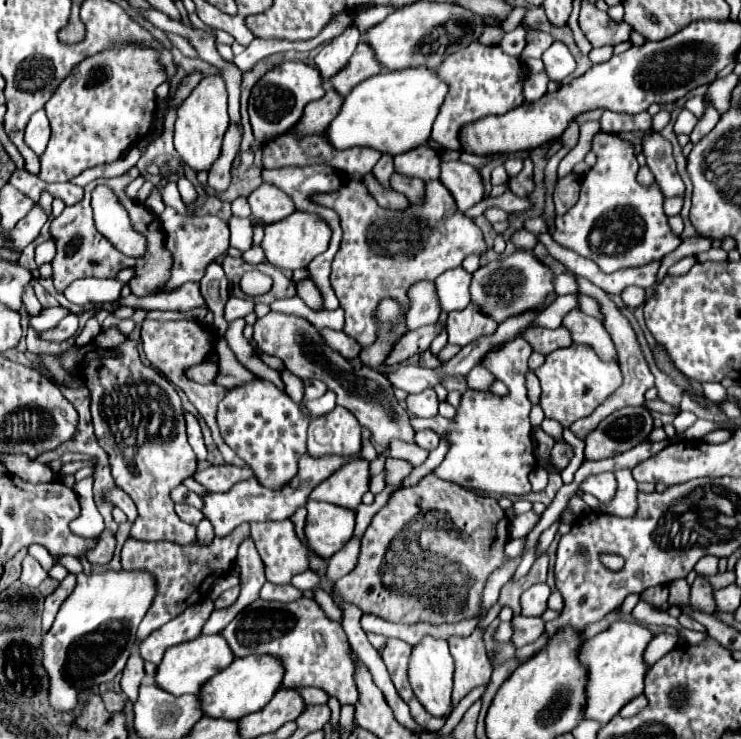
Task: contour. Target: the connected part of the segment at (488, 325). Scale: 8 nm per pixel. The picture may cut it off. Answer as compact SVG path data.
M471 302L463 310L449 312L447 316L447 334L451 344L465 346L471 340L477 340L479 336L495 332L497 324L495 320L483 312L483 308L475 302Z

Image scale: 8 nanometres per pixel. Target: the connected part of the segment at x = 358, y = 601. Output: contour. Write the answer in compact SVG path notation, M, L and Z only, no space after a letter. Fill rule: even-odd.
M429 474L417 486L393 492L389 502L373 516L361 540L361 552L355 570L335 582L333 594L349 604L359 606L363 612L373 612L389 622L459 622L477 614L487 576L507 562L503 554L507 540L507 516L503 516L503 510L499 504L495 504L495 500ZM435 556L441 556L445 564L431 564L431 558ZM449 564L455 564L457 580L439 580L439 574Z

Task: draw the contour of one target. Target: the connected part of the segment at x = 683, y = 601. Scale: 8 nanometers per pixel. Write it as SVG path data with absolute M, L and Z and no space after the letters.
M679 579L669 584L668 603L673 606L685 606L690 603L690 585L686 579Z

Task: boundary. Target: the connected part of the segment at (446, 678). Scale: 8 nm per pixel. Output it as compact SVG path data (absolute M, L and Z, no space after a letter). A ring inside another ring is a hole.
M423 636L419 644L411 648L409 656L409 684L417 696L417 700L427 708L433 716L445 716L451 714L451 688L453 688L453 672L455 672L455 660L451 658L449 646L445 640Z

